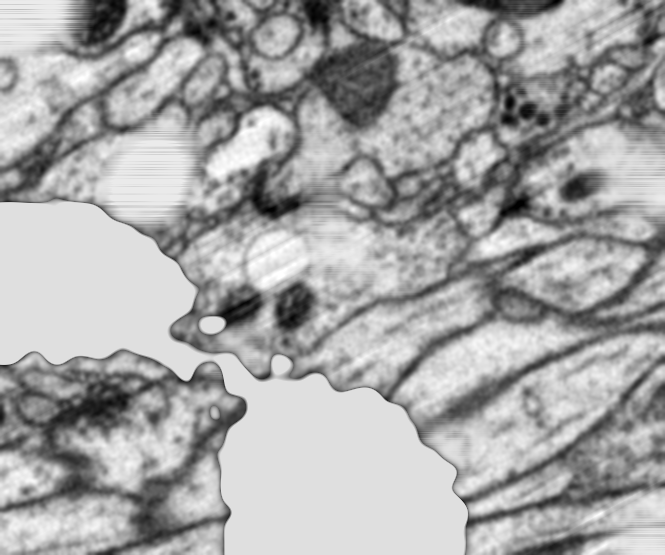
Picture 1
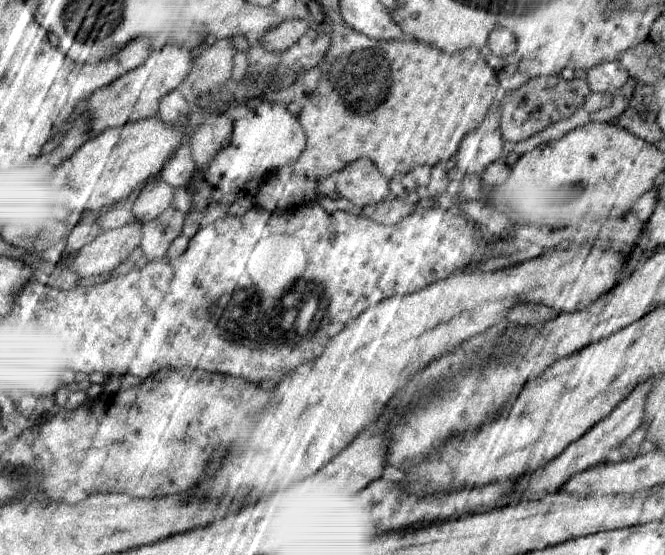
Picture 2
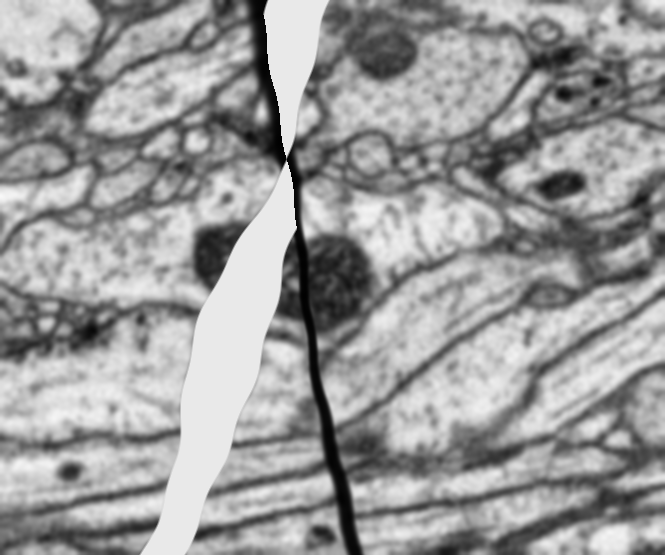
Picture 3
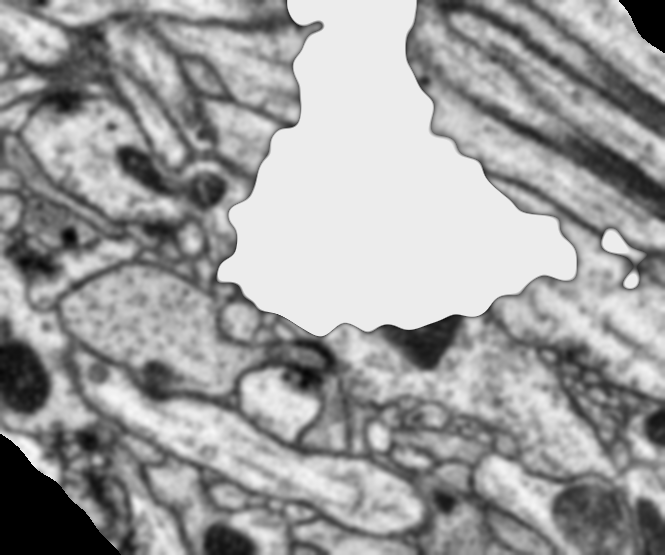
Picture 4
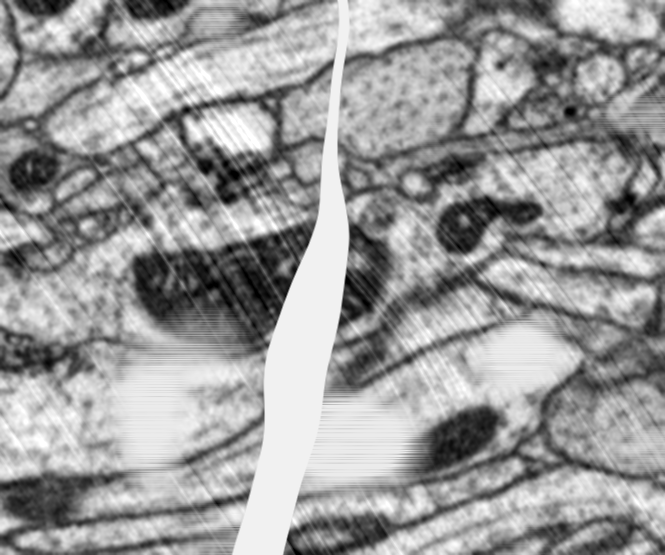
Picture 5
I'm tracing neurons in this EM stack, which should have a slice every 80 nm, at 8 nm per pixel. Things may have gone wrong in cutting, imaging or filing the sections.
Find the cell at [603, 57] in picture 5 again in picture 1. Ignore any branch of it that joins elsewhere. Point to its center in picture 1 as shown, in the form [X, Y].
[607, 77]

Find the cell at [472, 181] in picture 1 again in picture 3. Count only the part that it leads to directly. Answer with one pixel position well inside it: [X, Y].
[516, 118]

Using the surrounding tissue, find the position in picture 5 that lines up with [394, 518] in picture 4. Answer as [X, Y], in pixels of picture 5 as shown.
[51, 125]

